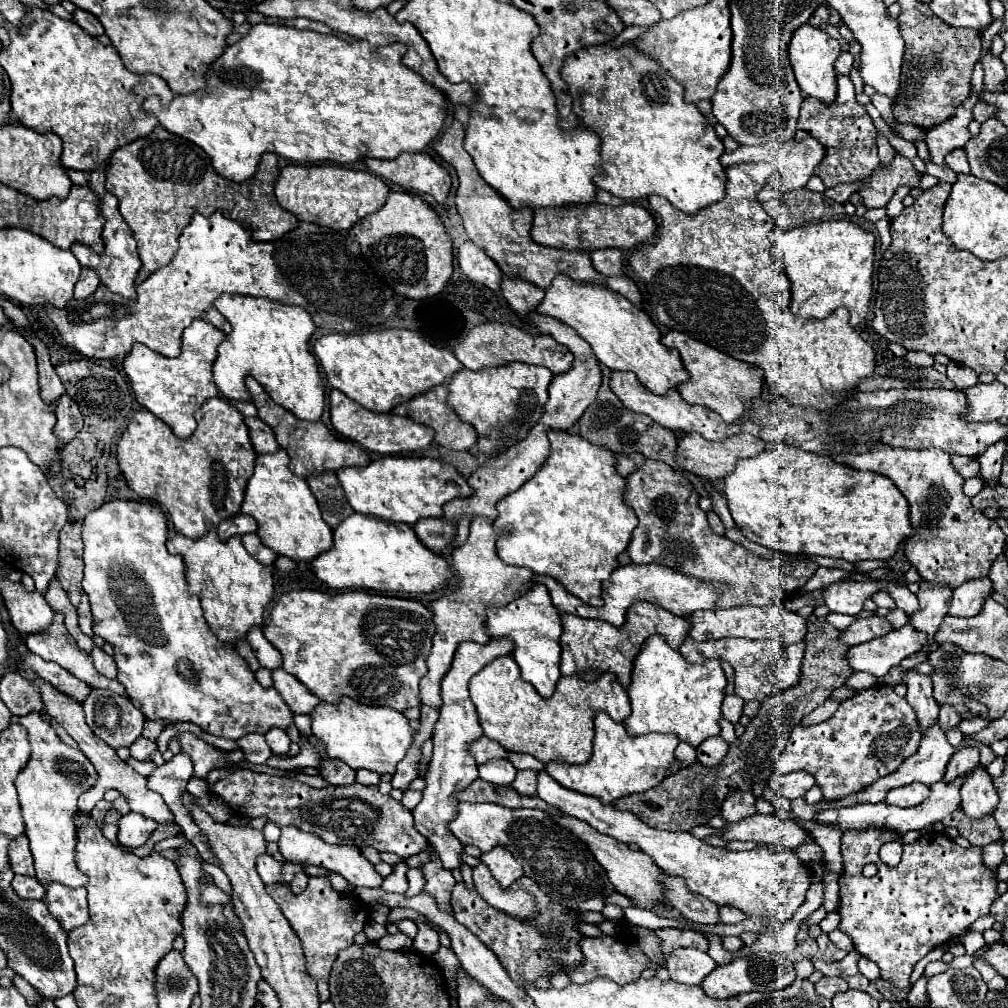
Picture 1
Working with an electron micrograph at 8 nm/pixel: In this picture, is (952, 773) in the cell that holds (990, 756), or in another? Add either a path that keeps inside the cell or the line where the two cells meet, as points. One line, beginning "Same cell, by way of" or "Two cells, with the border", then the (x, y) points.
Two cells, with the border (967, 747), (977, 747), (979, 749), (980, 764)

